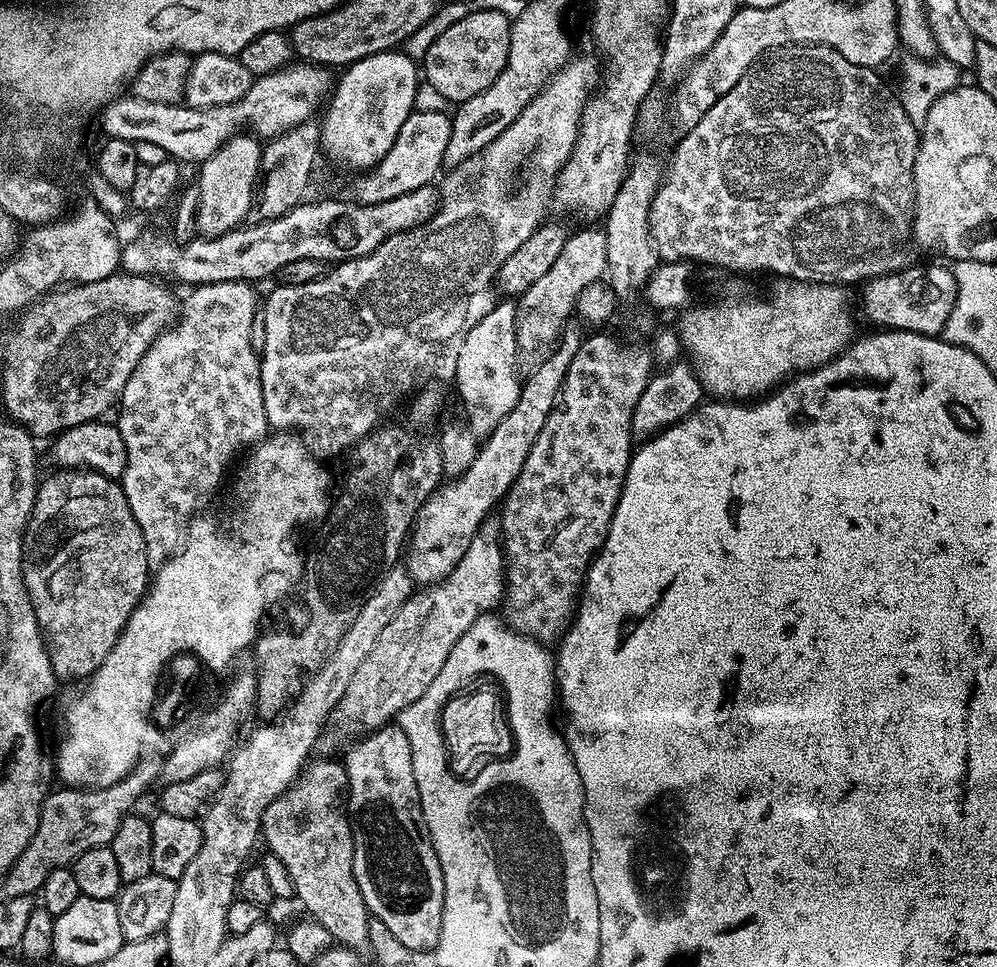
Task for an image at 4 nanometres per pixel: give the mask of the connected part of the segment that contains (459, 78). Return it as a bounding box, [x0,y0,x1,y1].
[422,10,512,106]

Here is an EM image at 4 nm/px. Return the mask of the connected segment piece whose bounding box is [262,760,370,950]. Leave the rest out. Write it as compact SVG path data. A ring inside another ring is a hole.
M320 760L312 769L305 771L303 775L296 780L291 788L284 793L280 799L270 802L270 806L264 812L264 819L262 821L262 840L263 843L268 843L267 851L277 856L284 864L286 872L289 874L289 878L292 880L292 890L295 899L300 899L304 903L305 908L311 919L322 922L322 926L326 926L326 930L330 930L333 941L337 945L351 948L353 950L364 950L368 948L368 934L367 926L370 913L366 902L362 898L362 894L358 890L358 882L354 878L354 842L352 841L352 825L346 815L346 793L348 790L348 772L344 769L343 763L337 762L336 764L332 760Z

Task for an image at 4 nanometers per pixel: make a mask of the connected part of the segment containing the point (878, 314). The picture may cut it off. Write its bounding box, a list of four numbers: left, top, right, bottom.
[868,262,956,336]

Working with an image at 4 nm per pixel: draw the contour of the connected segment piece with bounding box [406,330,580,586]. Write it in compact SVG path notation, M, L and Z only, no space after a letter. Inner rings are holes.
M571 330L563 335L562 340L563 344L557 345L550 358L542 362L542 366L527 373L514 408L483 441L470 470L466 470L466 474L459 476L455 482L437 488L420 508L410 533L410 551L406 561L407 570L417 585L431 586L447 576L458 564L462 554L466 554L470 542L477 539L479 532L476 531L487 518L488 511L503 501L510 486L518 478L538 434L542 434L542 426L546 426L550 410L556 405L556 396L566 378L566 370L570 370L570 362L574 362L574 354L579 348L580 336Z

